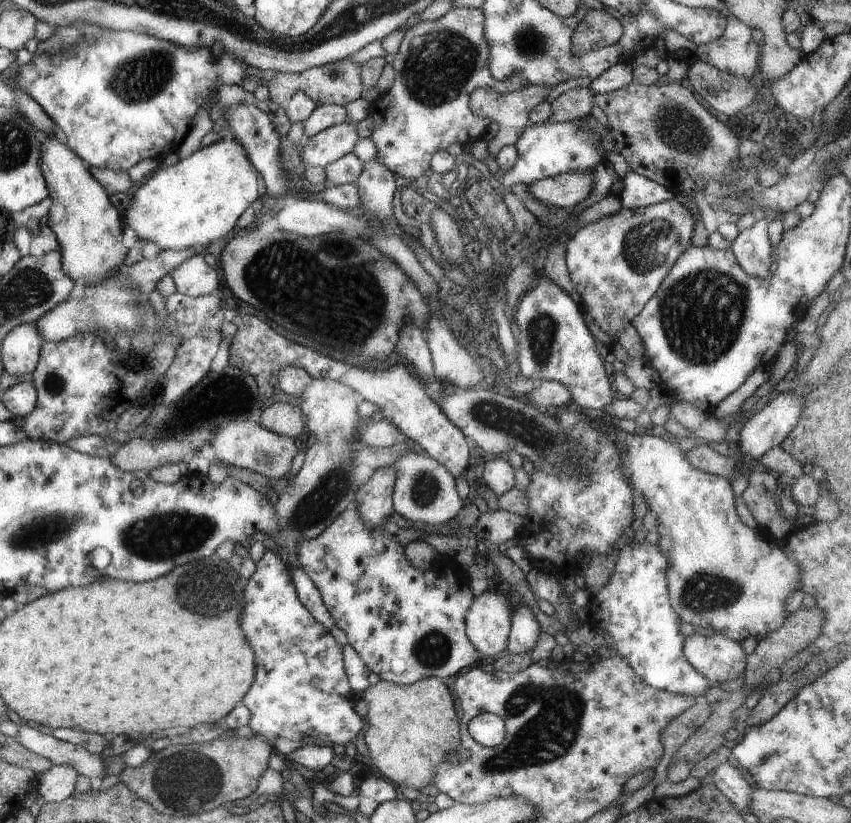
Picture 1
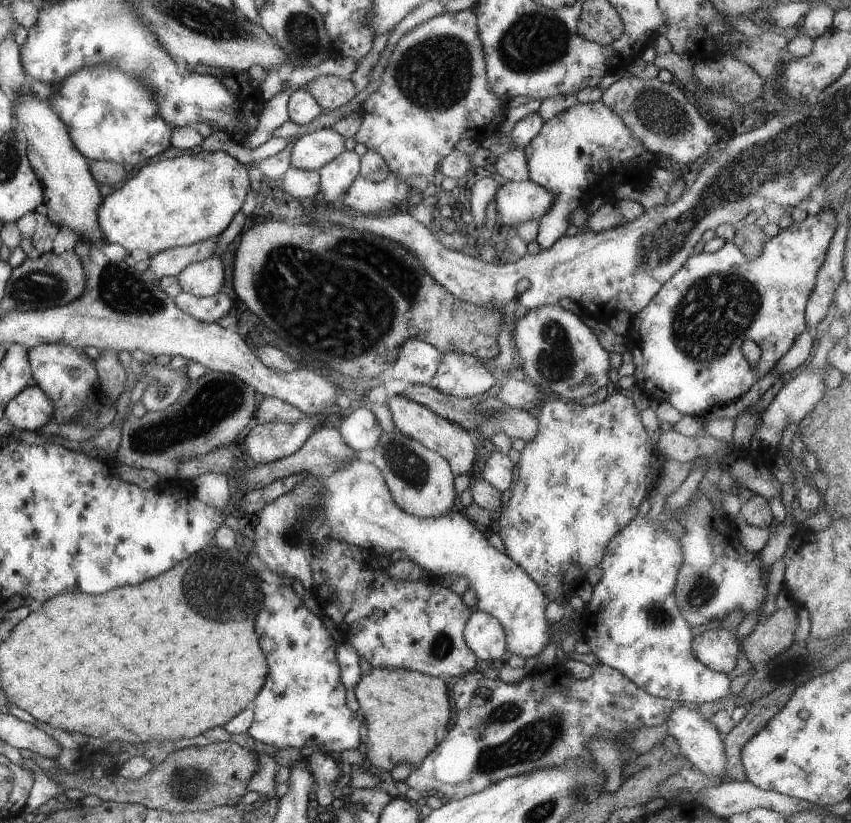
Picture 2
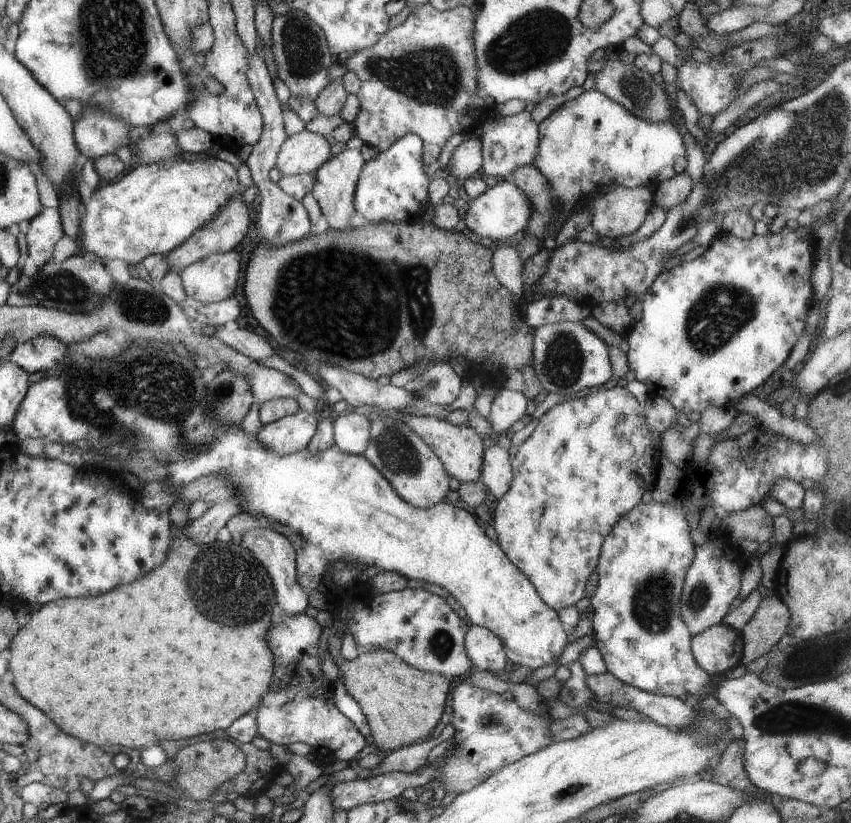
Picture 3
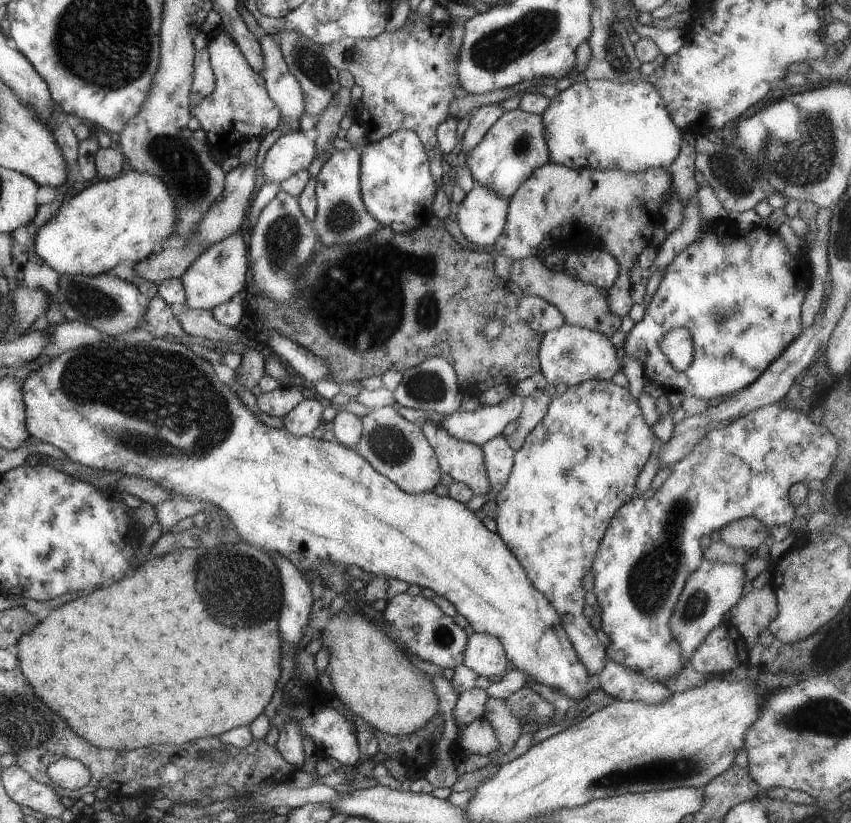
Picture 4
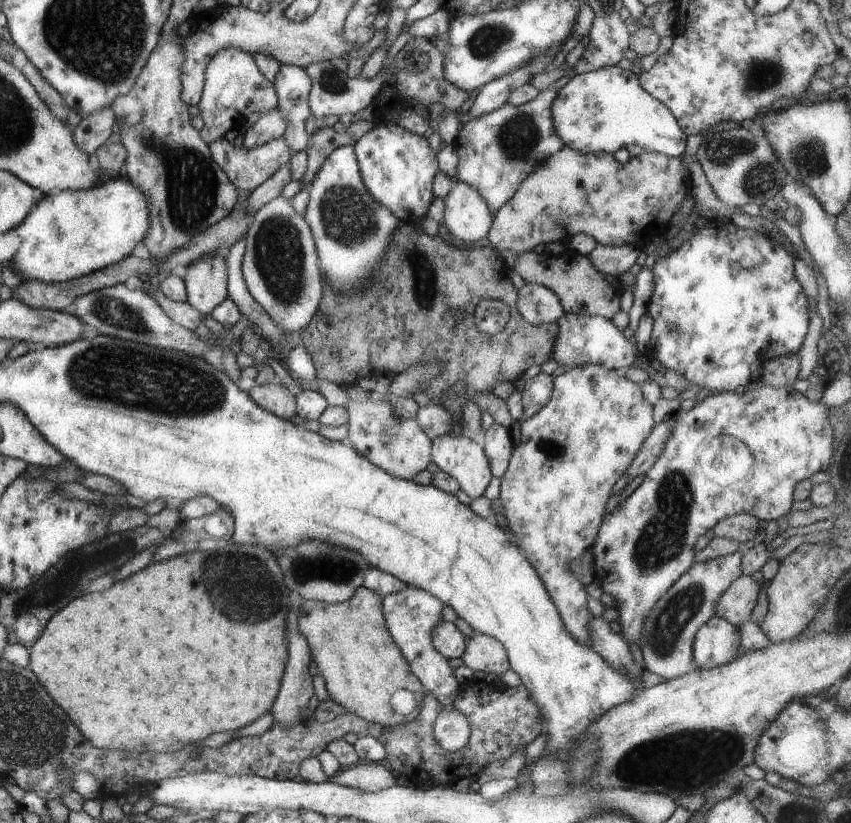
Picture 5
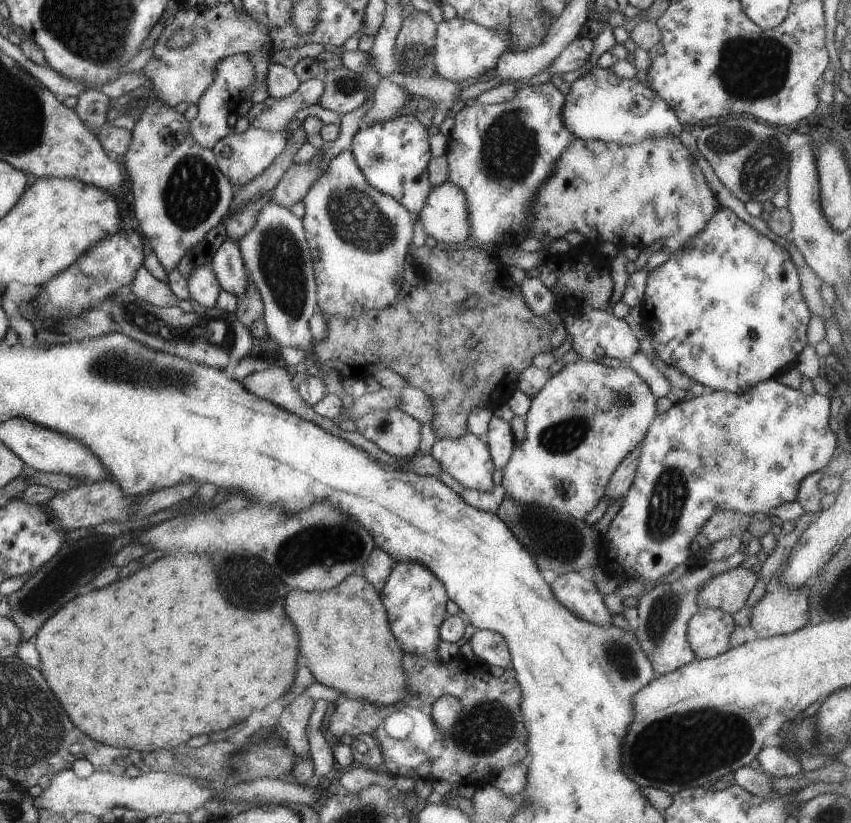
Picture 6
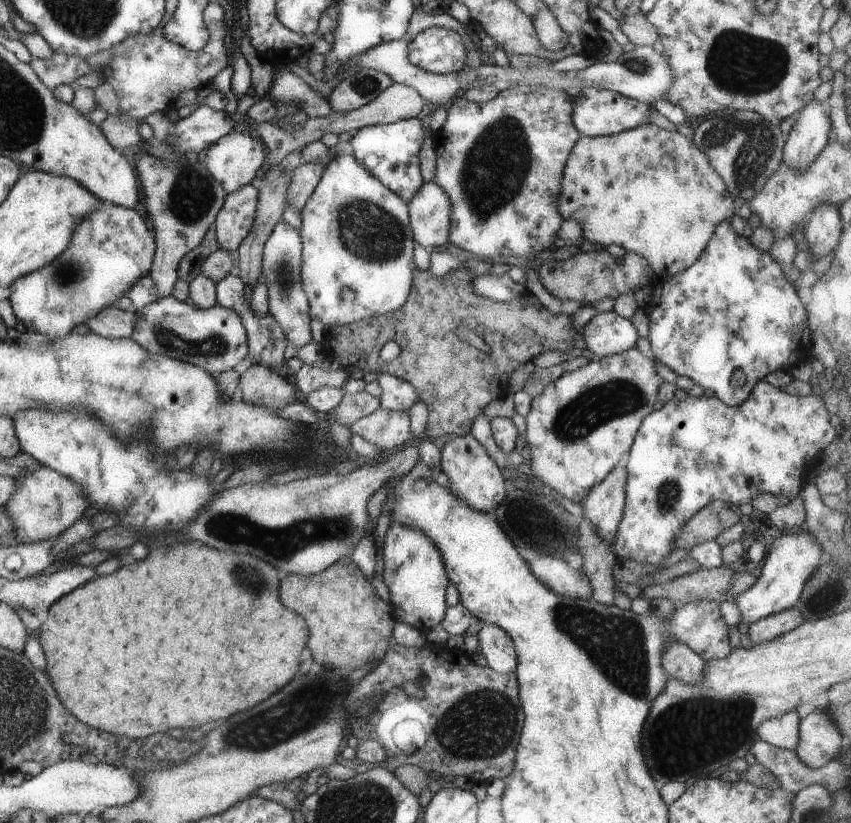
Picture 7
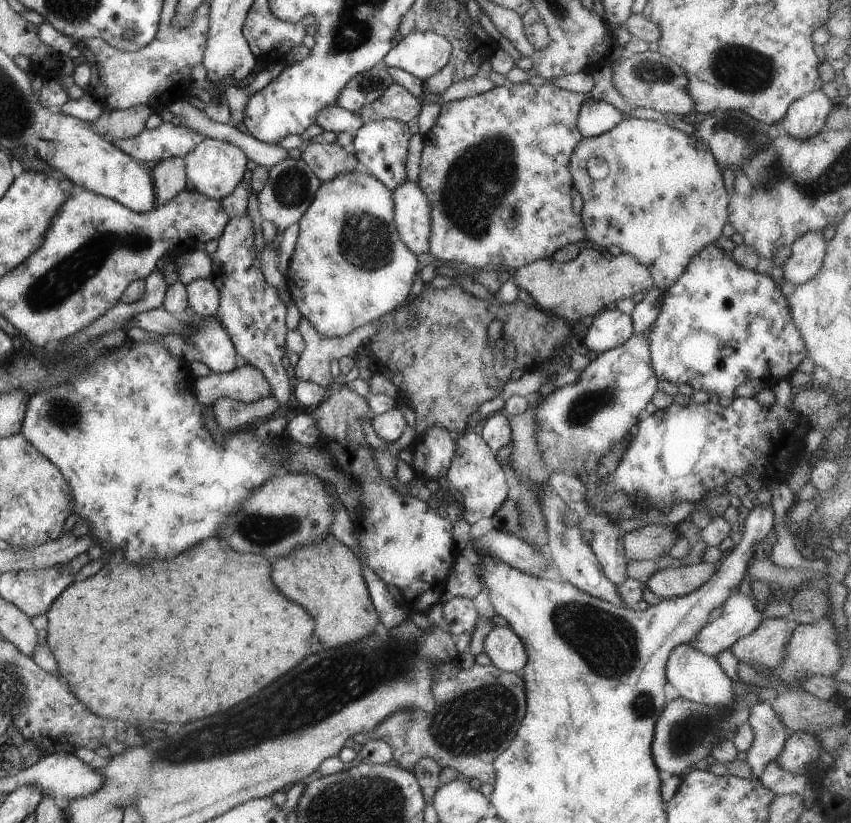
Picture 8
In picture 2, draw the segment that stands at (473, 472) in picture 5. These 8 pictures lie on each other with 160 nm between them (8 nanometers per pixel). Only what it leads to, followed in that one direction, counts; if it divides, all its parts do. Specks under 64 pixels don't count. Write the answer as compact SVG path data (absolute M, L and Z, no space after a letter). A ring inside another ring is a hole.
M393 395L385 401L390 410L393 429L401 431L409 438L417 441L427 450L439 454L450 466L453 476L459 474L473 475L473 468L477 460L476 446L473 435L461 428L458 424L449 422L443 417L437 416L432 410L429 410L422 404L417 404L403 395Z

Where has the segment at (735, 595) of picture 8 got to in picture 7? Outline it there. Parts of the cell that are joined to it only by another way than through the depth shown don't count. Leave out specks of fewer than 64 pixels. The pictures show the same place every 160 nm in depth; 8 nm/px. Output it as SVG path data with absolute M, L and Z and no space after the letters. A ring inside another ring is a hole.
M807 530L794 534L787 532L781 536L774 535L756 583L735 600L740 610L739 621L743 620L749 624L758 618L795 606L805 581L818 567L821 553L822 548L817 544L816 538Z

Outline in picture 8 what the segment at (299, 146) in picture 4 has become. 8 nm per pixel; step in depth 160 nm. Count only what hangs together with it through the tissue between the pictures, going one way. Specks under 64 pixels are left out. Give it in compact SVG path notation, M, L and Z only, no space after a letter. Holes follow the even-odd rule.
M203 139L196 144L183 158L186 174L186 188L189 191L197 192L204 197L215 199L233 192L233 188L246 179L247 162L245 153L237 146L217 139Z

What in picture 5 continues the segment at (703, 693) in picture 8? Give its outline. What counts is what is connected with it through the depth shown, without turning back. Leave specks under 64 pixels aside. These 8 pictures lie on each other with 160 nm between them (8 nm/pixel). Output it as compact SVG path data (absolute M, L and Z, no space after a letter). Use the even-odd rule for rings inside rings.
M752 541L739 543L738 550L728 556L691 564L687 571L659 596L659 600L653 602L653 608L647 612L647 618L641 624L641 634L637 642L647 671L669 679L685 674L693 667L693 636L703 622L714 616L717 598L741 575L741 556L751 546Z

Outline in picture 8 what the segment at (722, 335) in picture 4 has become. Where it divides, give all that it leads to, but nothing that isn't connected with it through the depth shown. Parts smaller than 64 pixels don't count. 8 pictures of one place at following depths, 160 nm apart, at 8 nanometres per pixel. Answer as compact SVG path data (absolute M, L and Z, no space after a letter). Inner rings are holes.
M715 243L706 244L697 254L694 254L681 273L681 276L669 287L663 290L661 296L661 306L658 308L657 316L653 319L652 325L648 328L646 334L649 343L650 361L649 364L655 373L657 380L667 380L669 382L677 382L689 385L692 389L707 392L711 399L714 399L722 407L731 404L731 401L737 397L735 388L739 384L758 378L767 379L770 384L778 382L780 379L789 378L801 360L807 355L804 340L797 327L793 324L791 313L789 312L786 296L780 291L780 279L778 274L772 273L766 275L757 271L748 269L747 267L737 264L732 259L731 252L724 252L717 247Z

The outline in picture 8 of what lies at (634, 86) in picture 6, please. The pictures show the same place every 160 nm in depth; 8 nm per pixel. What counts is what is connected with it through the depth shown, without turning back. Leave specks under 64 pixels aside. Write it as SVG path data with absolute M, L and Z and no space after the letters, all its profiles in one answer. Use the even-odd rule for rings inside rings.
M586 98L578 110L576 125L583 138L594 137L613 128L625 118L628 117L616 106L601 99Z

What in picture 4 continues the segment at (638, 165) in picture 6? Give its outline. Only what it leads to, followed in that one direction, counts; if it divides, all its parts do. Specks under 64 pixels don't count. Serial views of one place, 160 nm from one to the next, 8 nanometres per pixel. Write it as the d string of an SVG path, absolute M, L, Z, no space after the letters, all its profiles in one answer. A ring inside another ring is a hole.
M545 163L534 168L530 175L519 185L509 198L506 221L502 233L495 239L493 248L497 254L511 260L522 259L529 255L543 255L546 248L574 249L594 246L601 247L612 254L620 266L618 277L609 287L606 294L607 308L611 314L619 318L628 315L634 302L630 297L629 268L635 264L636 256L653 238L654 230L662 224L660 204L673 195L670 173L662 167L647 169L642 173L626 173L621 170L570 169L563 165Z

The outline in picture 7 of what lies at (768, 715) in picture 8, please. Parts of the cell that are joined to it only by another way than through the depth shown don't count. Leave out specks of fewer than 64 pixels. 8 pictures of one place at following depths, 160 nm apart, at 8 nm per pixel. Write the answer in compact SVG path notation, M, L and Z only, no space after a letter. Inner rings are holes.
M789 711L780 717L767 719L755 729L757 738L767 744L782 748L795 749L798 743L800 718L796 711Z

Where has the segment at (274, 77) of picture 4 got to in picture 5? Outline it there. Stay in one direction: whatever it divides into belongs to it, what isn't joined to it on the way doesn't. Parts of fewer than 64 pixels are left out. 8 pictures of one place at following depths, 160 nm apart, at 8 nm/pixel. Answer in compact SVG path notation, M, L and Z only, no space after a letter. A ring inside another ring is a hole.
M281 64L272 83L278 109L286 122L282 137L291 154L303 151L308 138L304 131L304 122L311 114L308 107L311 79L301 67Z

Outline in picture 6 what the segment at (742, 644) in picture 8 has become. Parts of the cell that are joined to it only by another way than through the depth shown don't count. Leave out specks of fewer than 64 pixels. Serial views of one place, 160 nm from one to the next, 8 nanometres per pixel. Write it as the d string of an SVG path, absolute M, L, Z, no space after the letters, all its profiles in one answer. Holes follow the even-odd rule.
M777 572L772 575L766 583L762 598L752 608L750 627L755 631L756 638L789 634L804 627L808 619L808 590L809 583L798 587L790 587L780 581Z

